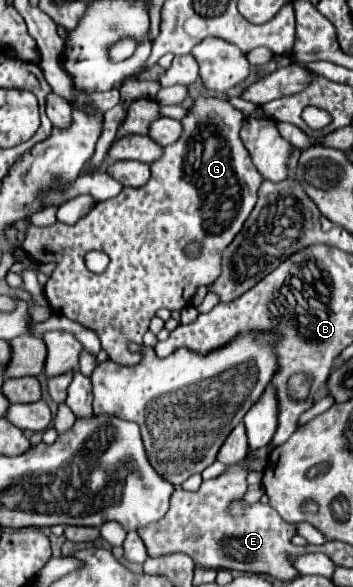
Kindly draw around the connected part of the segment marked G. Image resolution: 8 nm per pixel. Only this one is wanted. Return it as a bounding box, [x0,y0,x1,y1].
[20,95,262,365]

